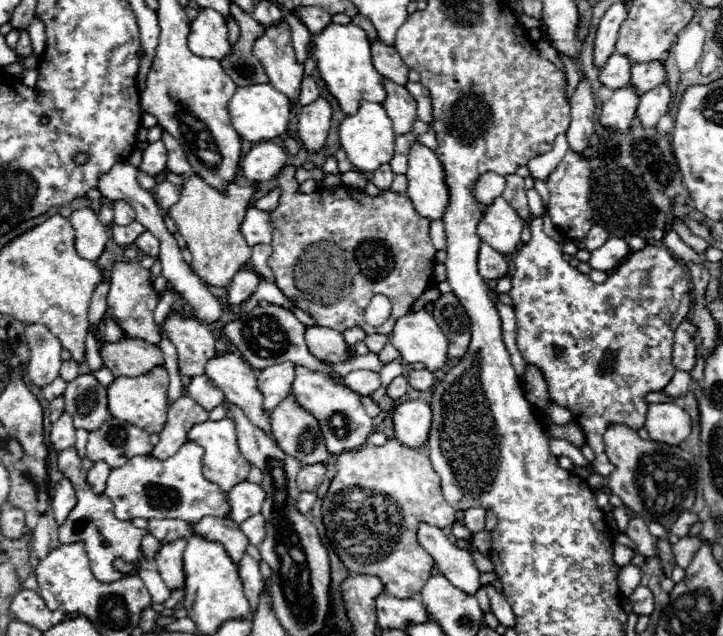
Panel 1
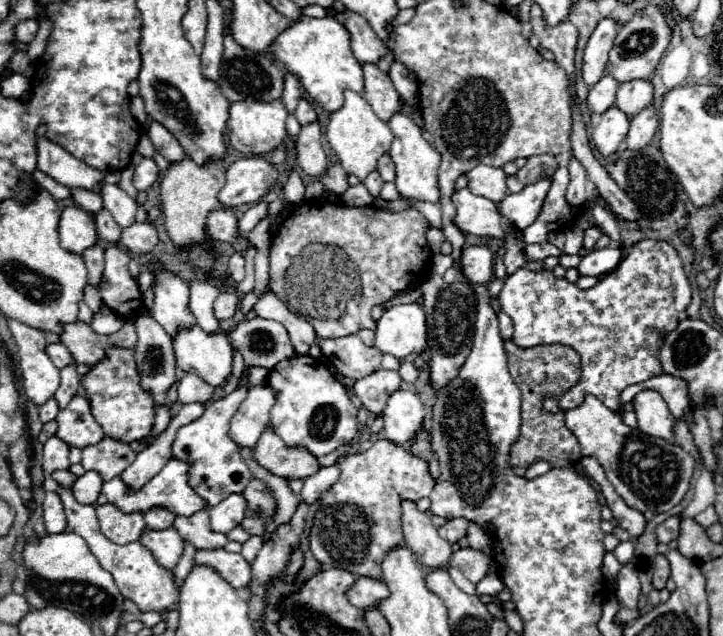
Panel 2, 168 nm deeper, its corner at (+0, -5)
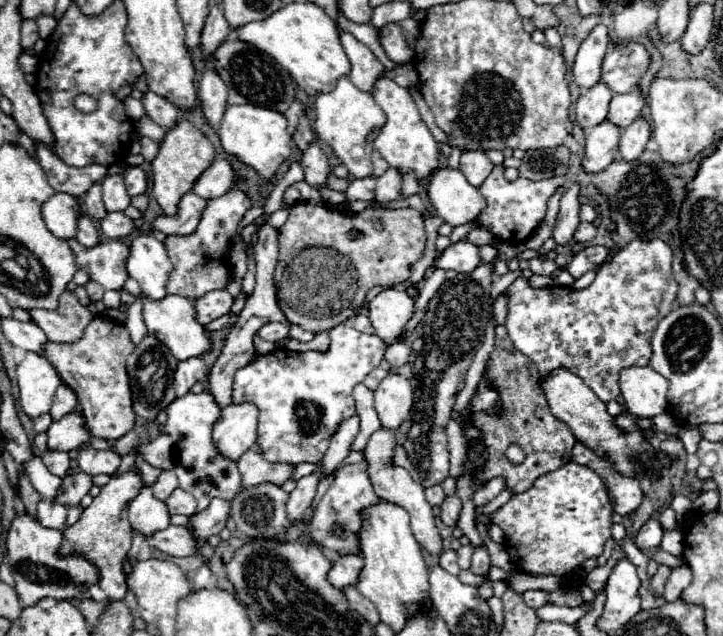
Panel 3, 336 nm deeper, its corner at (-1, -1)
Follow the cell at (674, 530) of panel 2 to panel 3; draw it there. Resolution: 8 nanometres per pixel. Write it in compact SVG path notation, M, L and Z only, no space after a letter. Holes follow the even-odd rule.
M649 519L641 529L639 533L635 535L633 543L639 551L649 551L649 549L657 549L659 543L663 539L663 527L657 519Z

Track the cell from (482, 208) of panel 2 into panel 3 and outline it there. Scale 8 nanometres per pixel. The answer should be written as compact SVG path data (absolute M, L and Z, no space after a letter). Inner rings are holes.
M439 167L427 183L427 197L435 213L449 225L459 227L477 219L485 207L479 189L473 187L459 169Z

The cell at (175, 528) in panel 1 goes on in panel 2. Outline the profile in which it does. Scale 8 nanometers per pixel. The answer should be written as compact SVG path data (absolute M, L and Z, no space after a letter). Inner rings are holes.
M150 509L146 515L144 515L144 521L146 521L146 527L148 529L156 529L156 531L162 531L162 529L170 529L172 523L174 523L174 513L168 513L164 509Z

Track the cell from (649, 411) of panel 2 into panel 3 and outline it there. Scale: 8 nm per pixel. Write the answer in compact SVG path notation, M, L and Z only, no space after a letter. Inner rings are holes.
M625 367L619 373L621 397L631 413L639 417L653 417L665 413L667 403L667 387L669 381L651 367Z

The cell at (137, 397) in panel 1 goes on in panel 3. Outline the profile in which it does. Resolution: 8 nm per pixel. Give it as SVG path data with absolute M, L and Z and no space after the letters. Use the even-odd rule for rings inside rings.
M93 317L85 327L85 333L75 343L51 343L43 345L43 357L55 367L63 385L67 385L79 401L81 415L91 435L97 439L115 441L123 437L133 425L133 409L131 409L131 393L129 393L129 377L125 371L125 359L133 353L133 343L123 323L111 321L107 317Z

